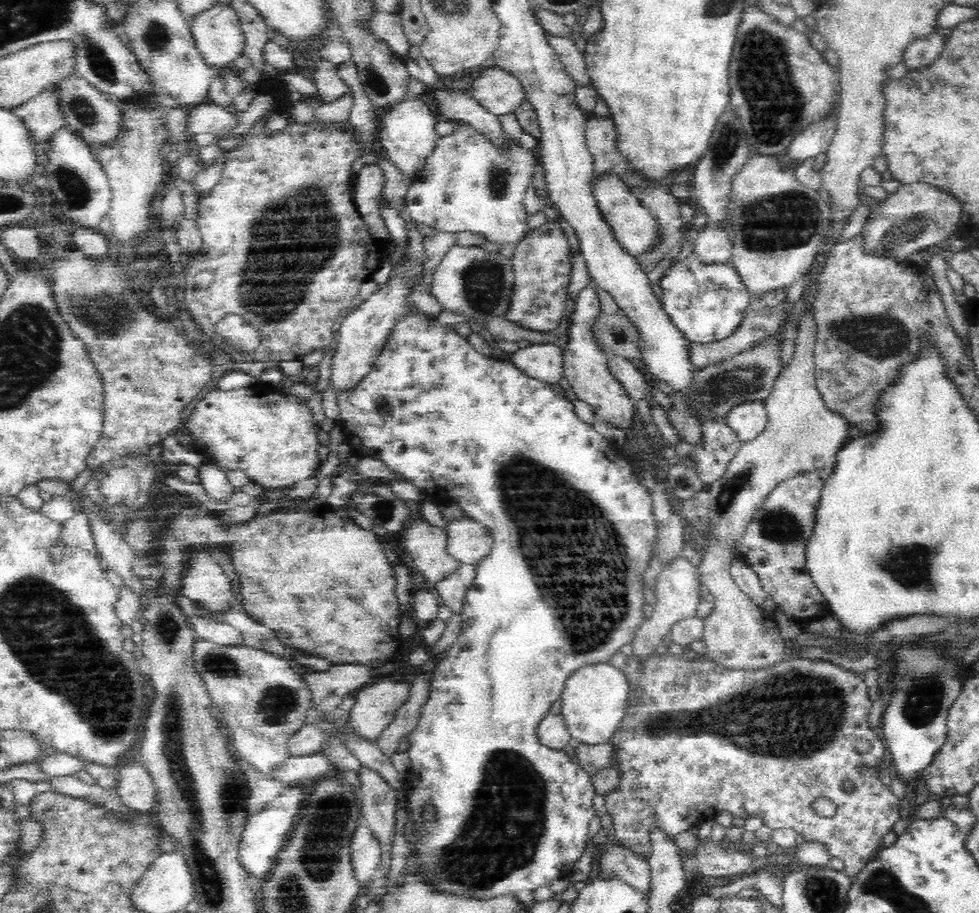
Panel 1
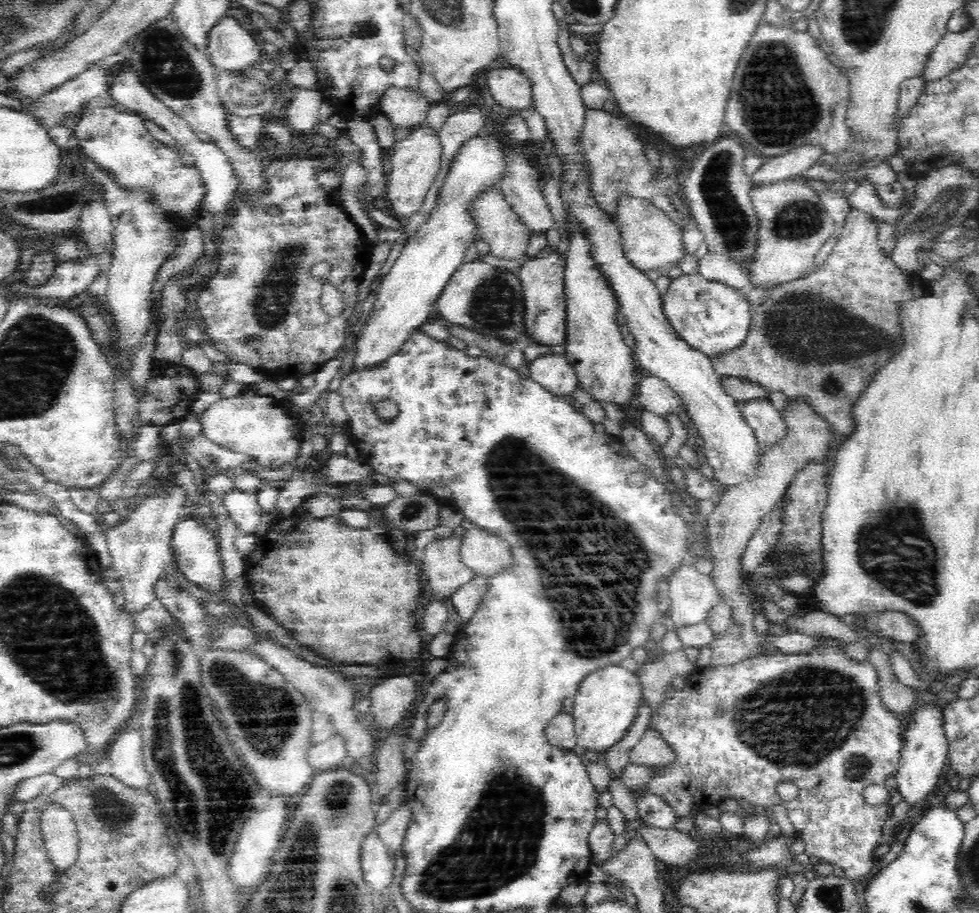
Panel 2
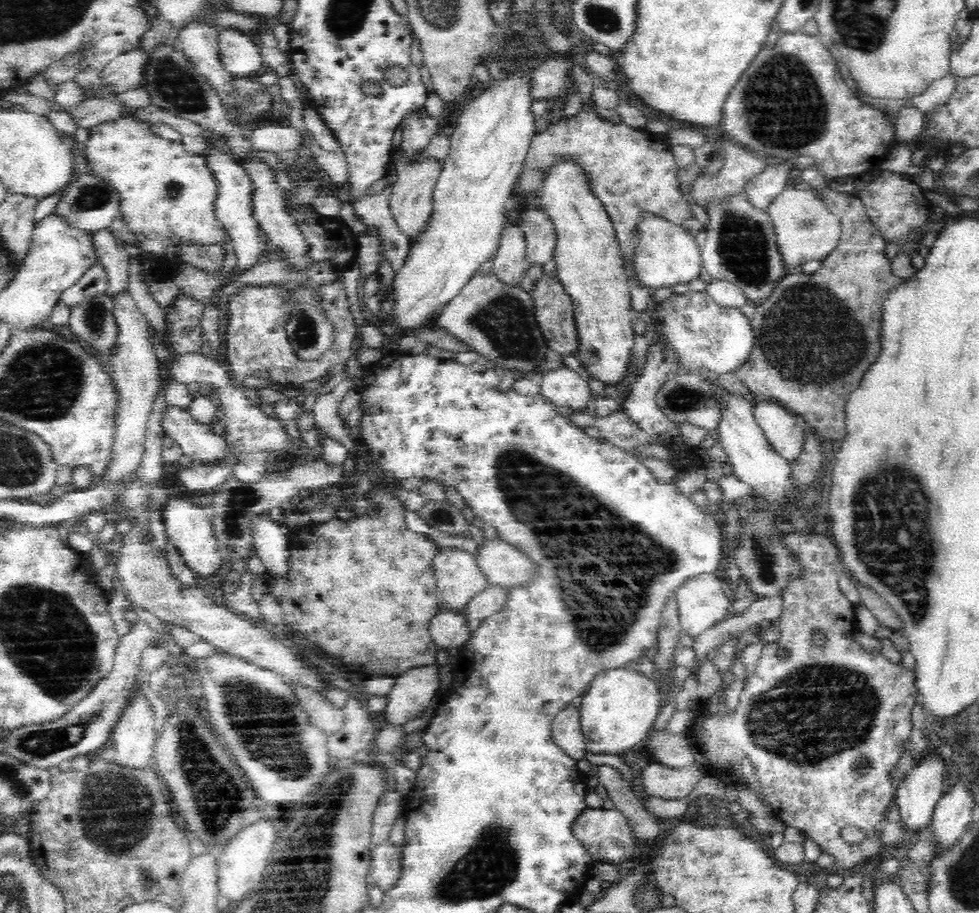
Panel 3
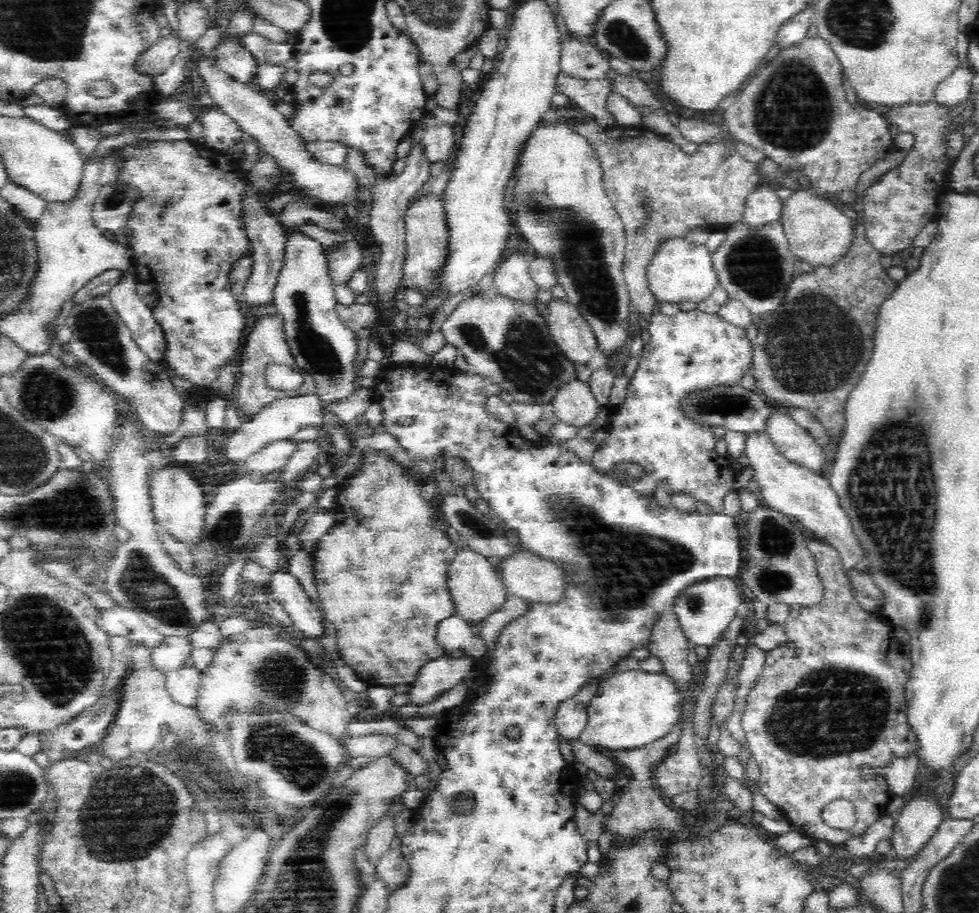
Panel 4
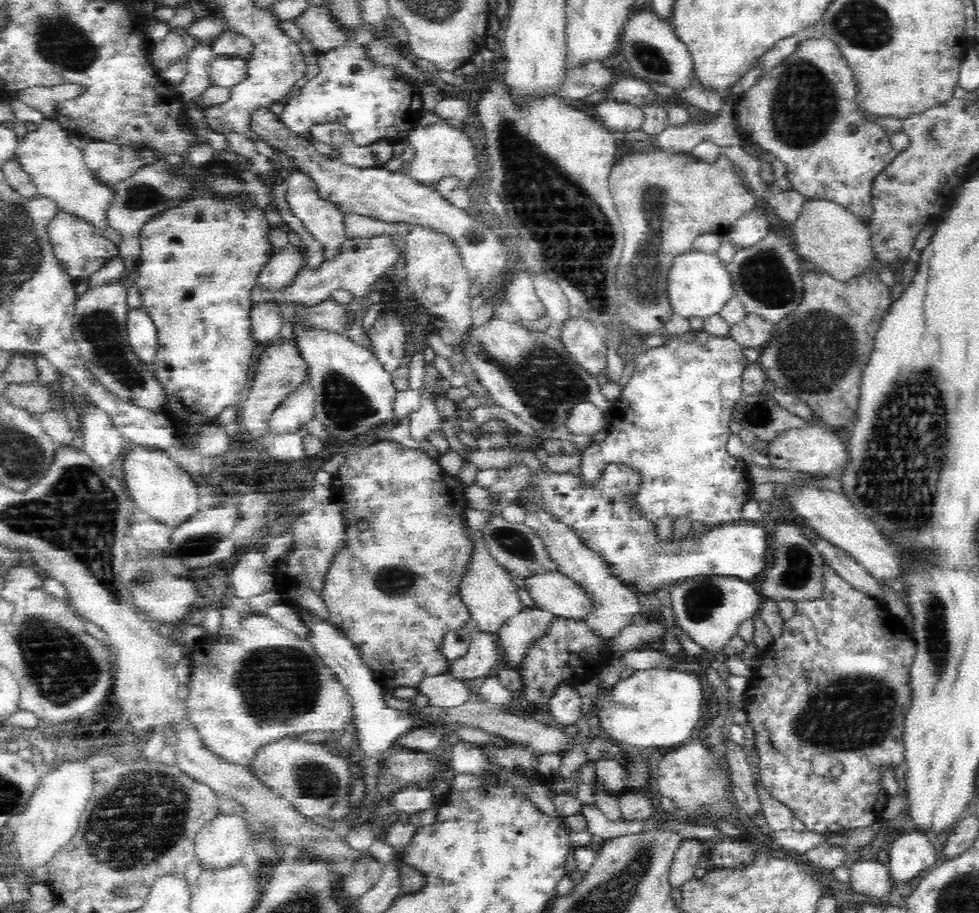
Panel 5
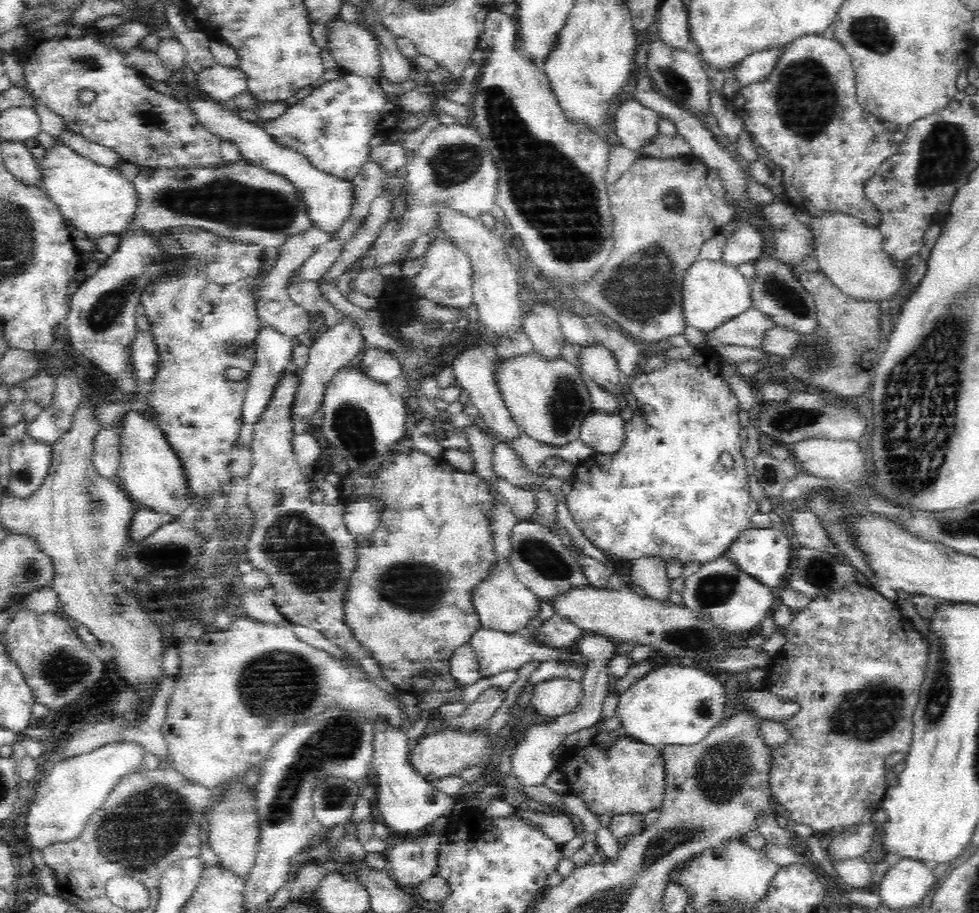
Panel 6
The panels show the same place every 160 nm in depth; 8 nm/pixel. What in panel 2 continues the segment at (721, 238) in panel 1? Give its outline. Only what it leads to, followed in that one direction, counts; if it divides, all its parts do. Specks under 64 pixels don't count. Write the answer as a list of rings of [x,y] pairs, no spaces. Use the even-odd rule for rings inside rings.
[[[705,254],[699,262],[699,273],[710,282],[722,283],[742,293],[752,287],[748,273],[724,255]]]

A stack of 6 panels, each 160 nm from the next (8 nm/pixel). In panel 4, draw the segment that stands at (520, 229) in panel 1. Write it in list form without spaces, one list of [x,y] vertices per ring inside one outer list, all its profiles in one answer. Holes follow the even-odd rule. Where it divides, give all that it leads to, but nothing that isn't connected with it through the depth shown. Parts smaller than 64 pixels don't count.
[[[517,251],[496,266],[494,282],[500,296],[526,305],[536,305],[539,288],[530,276],[530,263],[530,256]]]

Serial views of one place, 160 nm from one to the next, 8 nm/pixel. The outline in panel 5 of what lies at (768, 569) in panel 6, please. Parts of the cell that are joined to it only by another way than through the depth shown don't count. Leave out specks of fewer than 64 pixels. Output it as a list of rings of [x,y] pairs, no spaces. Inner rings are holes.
[[[628,466],[608,467],[593,487],[582,486],[580,479],[571,473],[537,471],[535,480],[543,506],[561,518],[564,524],[574,528],[588,548],[598,553],[624,584],[651,598],[655,590],[669,589],[684,578],[694,576],[737,577],[758,584],[771,563],[768,522],[754,524],[740,521],[718,525],[697,539],[688,536],[682,542],[668,539],[661,544],[656,537],[654,523],[640,517],[630,505],[640,484],[640,473]]]

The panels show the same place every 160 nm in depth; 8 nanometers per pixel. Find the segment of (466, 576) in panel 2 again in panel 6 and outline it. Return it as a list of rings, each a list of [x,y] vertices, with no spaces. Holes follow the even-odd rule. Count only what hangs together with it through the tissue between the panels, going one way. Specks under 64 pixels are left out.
[[[499,560],[490,578],[484,580],[480,586],[476,586],[473,596],[474,607],[476,607],[477,615],[480,616],[481,628],[508,634],[518,634],[522,629],[528,628],[528,624],[540,616],[541,602],[542,599],[539,596],[520,582],[512,565]]]

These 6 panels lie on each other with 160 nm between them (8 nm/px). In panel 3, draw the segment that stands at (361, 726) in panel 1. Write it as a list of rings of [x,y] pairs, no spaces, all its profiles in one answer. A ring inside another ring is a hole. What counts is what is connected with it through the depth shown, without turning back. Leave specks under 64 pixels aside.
[[[428,664],[407,670],[400,678],[396,679],[393,692],[390,692],[385,713],[386,720],[392,725],[402,725],[410,720],[416,720],[426,712],[428,706],[441,691],[441,678],[439,678],[438,664]]]

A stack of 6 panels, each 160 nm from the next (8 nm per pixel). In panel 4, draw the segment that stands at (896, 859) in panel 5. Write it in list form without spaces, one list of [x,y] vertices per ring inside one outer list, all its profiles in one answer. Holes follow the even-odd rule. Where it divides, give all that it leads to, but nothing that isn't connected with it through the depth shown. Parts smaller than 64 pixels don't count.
[[[918,793],[911,801],[906,800],[903,808],[895,816],[894,831],[889,841],[892,846],[892,855],[896,855],[899,860],[913,860],[942,825],[944,817],[942,817],[940,806],[934,800],[928,801],[928,798],[930,795]]]

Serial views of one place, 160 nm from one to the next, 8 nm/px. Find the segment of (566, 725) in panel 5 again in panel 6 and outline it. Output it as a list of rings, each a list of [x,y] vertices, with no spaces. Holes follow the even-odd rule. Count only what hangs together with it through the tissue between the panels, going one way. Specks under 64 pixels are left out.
[[[554,678],[534,686],[531,702],[540,718],[551,720],[576,712],[584,694],[583,681]]]

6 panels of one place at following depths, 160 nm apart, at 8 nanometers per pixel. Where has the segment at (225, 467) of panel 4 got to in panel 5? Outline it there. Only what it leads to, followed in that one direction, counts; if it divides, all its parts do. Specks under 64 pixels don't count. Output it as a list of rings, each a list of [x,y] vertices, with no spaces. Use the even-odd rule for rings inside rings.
[[[307,368],[302,384],[277,406],[269,420],[272,435],[298,432],[306,422],[315,418],[315,392]]]

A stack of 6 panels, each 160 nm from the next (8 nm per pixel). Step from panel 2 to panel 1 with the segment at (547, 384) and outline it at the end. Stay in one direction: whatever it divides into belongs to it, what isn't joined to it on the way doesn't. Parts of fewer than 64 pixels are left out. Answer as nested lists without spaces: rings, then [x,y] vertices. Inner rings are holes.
[[[547,342],[522,348],[511,354],[511,362],[528,376],[549,382],[556,387],[564,378],[563,348]]]

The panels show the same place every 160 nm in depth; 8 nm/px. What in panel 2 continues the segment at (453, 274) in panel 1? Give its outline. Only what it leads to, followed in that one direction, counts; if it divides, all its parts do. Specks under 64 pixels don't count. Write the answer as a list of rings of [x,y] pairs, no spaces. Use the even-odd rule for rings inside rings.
[[[466,261],[460,266],[436,304],[441,320],[453,325],[500,339],[501,342],[511,346],[516,346],[524,337],[528,338],[525,330],[525,304],[521,278],[509,271],[495,268],[485,261]]]

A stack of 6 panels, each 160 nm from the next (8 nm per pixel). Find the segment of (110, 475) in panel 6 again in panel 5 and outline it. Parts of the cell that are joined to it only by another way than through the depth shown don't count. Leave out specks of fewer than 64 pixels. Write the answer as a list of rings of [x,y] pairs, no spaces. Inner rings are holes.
[[[97,406],[83,420],[83,448],[86,454],[106,472],[130,442],[114,426],[112,417]]]

